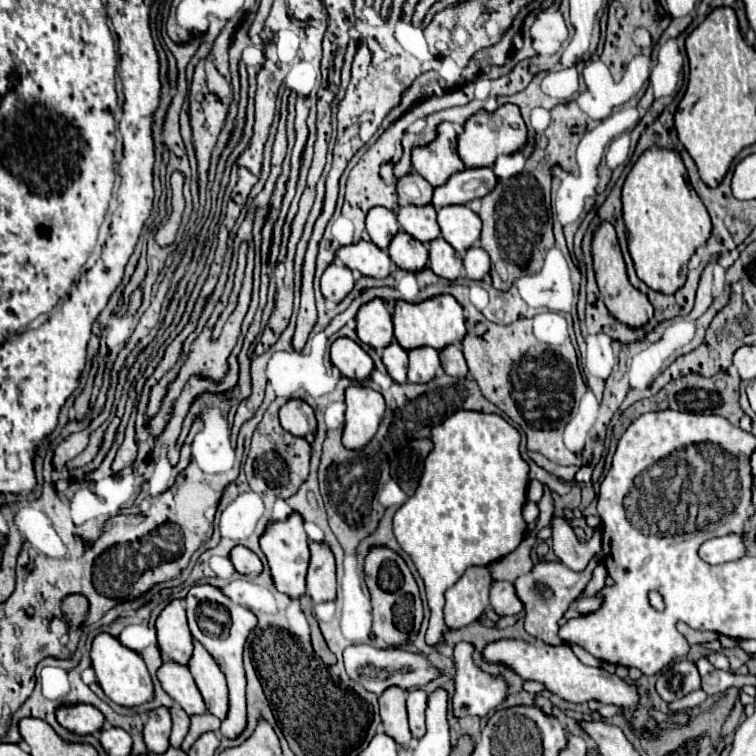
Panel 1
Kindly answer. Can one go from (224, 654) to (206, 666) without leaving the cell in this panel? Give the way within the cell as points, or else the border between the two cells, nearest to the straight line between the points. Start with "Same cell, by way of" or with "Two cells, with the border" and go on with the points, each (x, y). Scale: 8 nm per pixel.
Two cells, with the border (194, 641), (203, 644), (207, 652), (211, 654), (219, 665), (221, 672), (225, 674), (229, 691), (229, 711), (227, 718), (222, 721)

